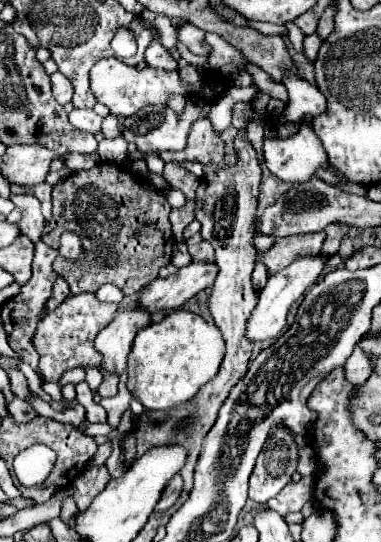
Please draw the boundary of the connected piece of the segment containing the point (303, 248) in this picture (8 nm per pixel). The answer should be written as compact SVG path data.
M314 232L314 234L298 234L298 236L288 236L288 238L276 238L274 246L264 252L258 254L256 260L264 262L268 268L268 274L280 272L282 268L286 268L288 264L292 264L294 260L302 258L302 256L312 256L314 252L322 250L322 244L326 240L326 232Z

